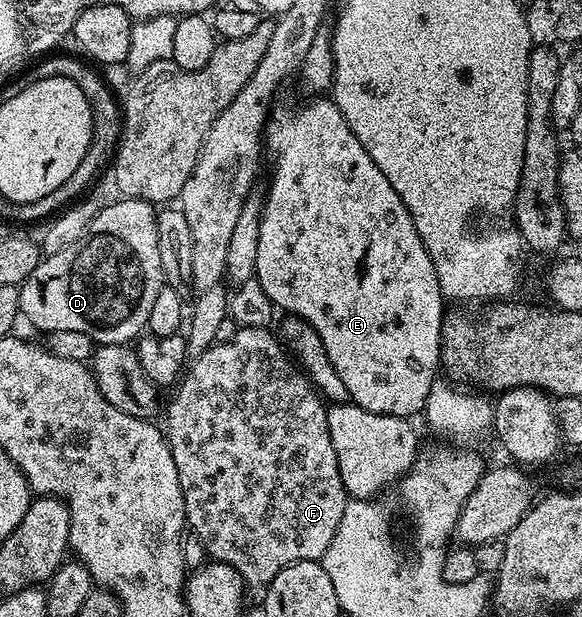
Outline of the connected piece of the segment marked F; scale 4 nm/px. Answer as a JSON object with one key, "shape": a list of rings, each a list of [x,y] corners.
{"shape":[[[241,327],[227,342],[214,342],[205,351],[189,363],[188,369],[181,375],[177,383],[174,399],[166,410],[166,426],[164,433],[170,446],[172,464],[176,464],[176,476],[180,480],[180,492],[184,498],[186,525],[196,537],[202,541],[209,557],[216,562],[234,566],[239,574],[247,578],[254,586],[261,587],[264,580],[272,579],[276,572],[294,562],[316,562],[325,556],[325,550],[336,535],[340,518],[348,495],[340,480],[340,468],[336,460],[336,448],[332,448],[332,438],[328,436],[326,420],[327,407],[317,390],[310,385],[310,379],[288,357],[281,341],[267,327]]]}

